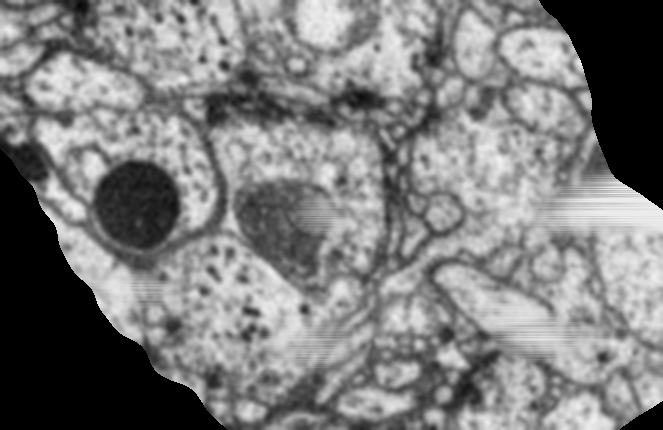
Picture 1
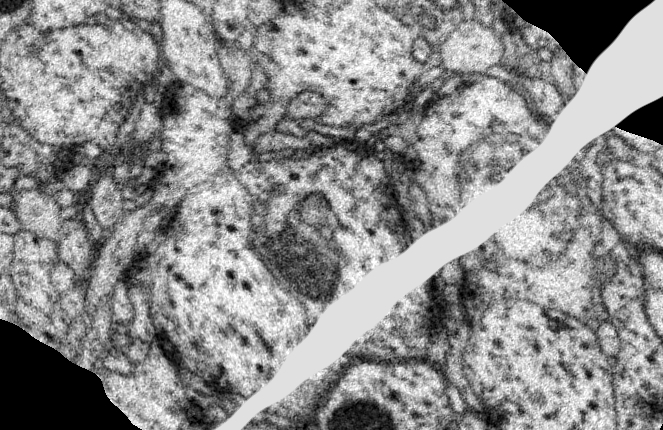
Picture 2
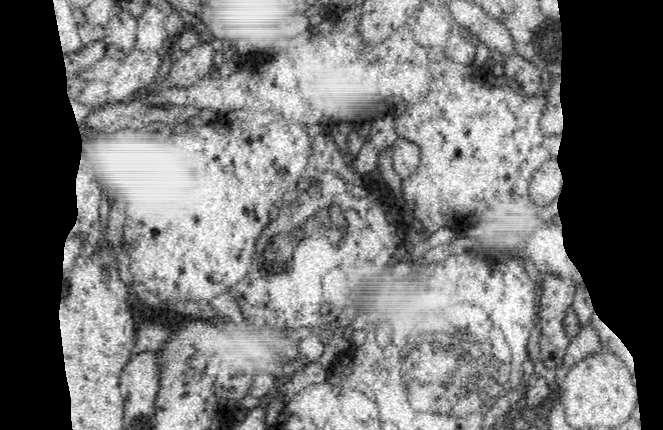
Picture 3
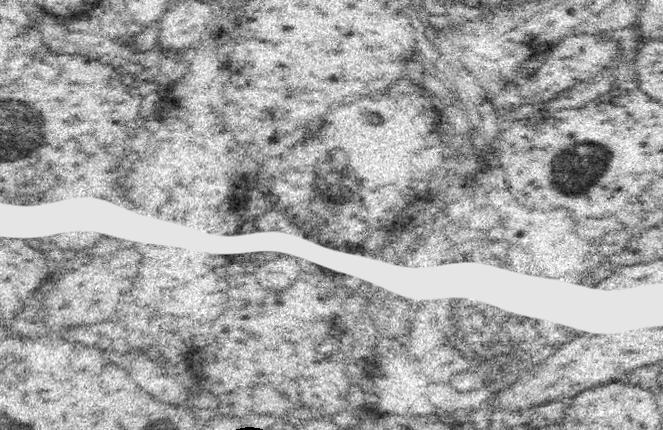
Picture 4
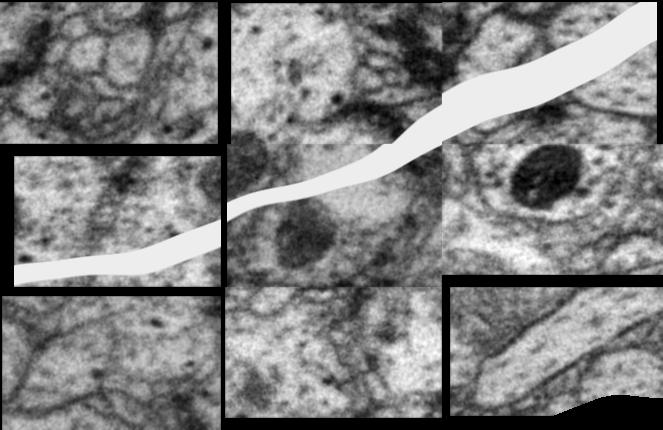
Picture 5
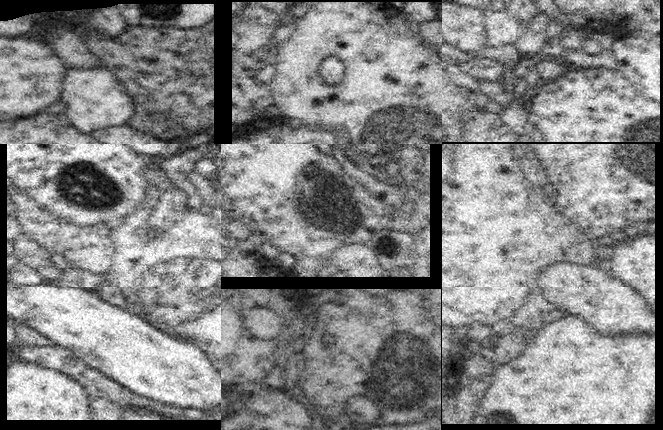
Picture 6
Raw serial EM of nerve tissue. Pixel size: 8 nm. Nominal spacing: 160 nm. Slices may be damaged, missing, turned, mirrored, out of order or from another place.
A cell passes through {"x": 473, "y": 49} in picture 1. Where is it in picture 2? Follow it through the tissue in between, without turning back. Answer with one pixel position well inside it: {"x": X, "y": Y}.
{"x": 470, "y": 47}

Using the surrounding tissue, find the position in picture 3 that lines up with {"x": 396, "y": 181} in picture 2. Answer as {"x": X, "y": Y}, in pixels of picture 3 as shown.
{"x": 391, "y": 277}

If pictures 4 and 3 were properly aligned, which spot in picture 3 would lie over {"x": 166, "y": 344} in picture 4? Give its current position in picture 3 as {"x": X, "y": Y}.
{"x": 464, "y": 50}

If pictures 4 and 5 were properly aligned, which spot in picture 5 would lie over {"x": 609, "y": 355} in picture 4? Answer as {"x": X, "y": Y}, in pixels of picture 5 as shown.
{"x": 605, "y": 318}

